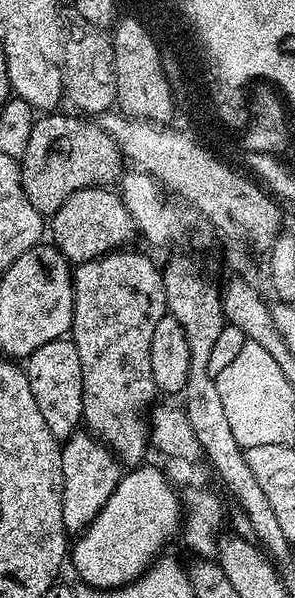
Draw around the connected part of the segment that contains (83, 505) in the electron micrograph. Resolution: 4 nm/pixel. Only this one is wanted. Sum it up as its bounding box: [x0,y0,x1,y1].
[62,431,123,535]

